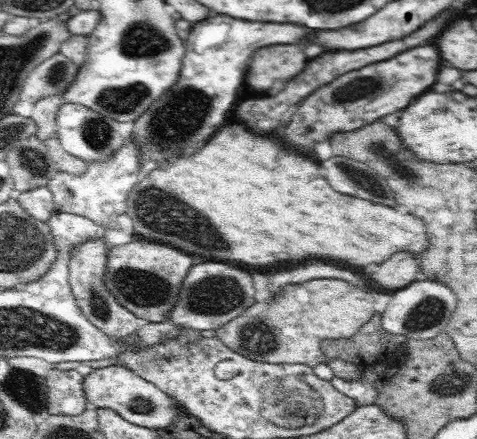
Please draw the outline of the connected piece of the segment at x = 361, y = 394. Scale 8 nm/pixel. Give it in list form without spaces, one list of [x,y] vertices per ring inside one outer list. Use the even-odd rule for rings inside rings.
[[[372,366],[363,370],[362,377],[357,380],[347,381],[343,378],[333,376],[330,382],[339,390],[344,392],[346,396],[356,399],[359,406],[375,404],[377,397],[376,381],[380,378]]]

